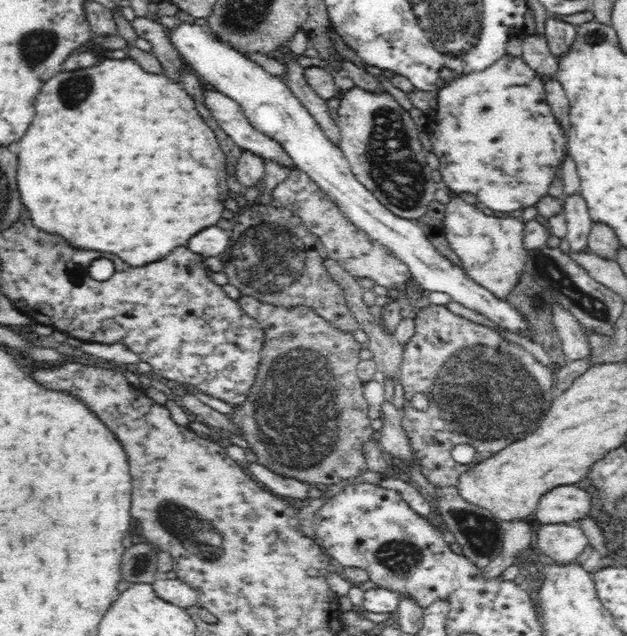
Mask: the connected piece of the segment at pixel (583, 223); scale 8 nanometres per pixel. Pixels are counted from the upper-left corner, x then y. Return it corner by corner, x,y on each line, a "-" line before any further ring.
581,195
563,196
563,212
567,222
566,238
573,252
583,253
588,247
588,236
592,230
593,220
590,218
588,205

